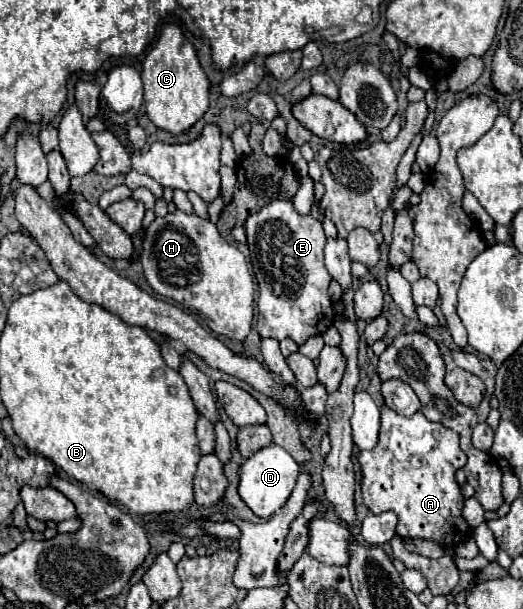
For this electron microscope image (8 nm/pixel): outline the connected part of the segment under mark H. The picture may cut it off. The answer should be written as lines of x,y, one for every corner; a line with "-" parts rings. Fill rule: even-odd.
179,209
165,217
157,217
147,227
141,265
145,279
155,293
205,317
205,323
213,333
239,343
247,339
255,313
253,279
243,253
231,247
211,221
201,219
195,213
181,213

